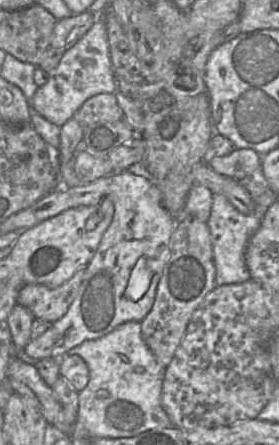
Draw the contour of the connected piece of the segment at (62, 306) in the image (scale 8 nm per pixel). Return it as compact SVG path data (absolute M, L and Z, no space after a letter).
M85 268L57 288L50 289L41 284L28 284L20 290L17 304L25 307L37 320L54 323L61 319L76 298L82 284Z

